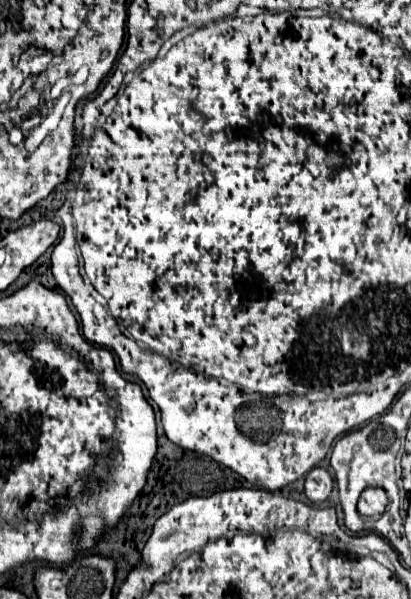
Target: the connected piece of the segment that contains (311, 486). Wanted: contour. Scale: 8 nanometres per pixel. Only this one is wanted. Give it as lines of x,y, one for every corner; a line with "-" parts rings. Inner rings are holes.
314,467
308,475
306,475
306,497
312,501
312,503
320,503
320,501
326,501
332,493
332,487
334,487
334,479
332,475
322,469
322,467

